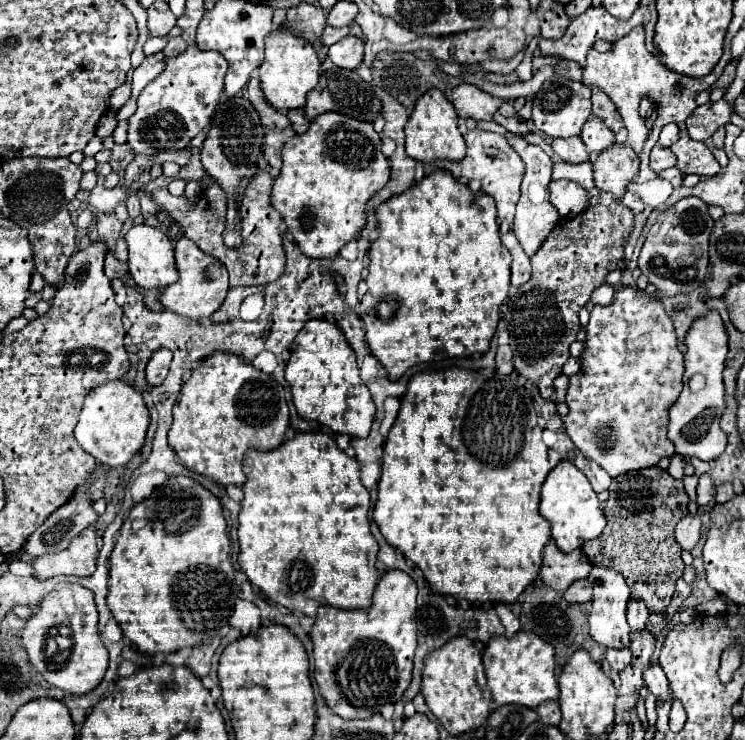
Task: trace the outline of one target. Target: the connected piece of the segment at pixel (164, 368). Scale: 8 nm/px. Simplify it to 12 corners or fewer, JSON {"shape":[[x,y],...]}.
{"shape":[[159,350],[147,362],[147,382],[159,386],[169,372],[171,354]]}

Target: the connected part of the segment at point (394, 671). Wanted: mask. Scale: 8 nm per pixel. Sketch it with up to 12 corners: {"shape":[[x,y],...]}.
{"shape":[[383,574],[369,610],[319,608],[315,682],[345,720],[411,684],[417,584]]}

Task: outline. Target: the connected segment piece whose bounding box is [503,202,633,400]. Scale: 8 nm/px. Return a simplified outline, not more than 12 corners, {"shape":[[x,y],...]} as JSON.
{"shape":[[633,214],[561,220],[503,320],[513,366],[545,400],[579,310],[623,258]]}

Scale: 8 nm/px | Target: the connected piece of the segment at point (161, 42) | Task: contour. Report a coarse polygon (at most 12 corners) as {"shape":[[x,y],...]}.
{"shape":[[149,38],[143,46],[145,56],[161,52],[169,42],[165,38]]}

